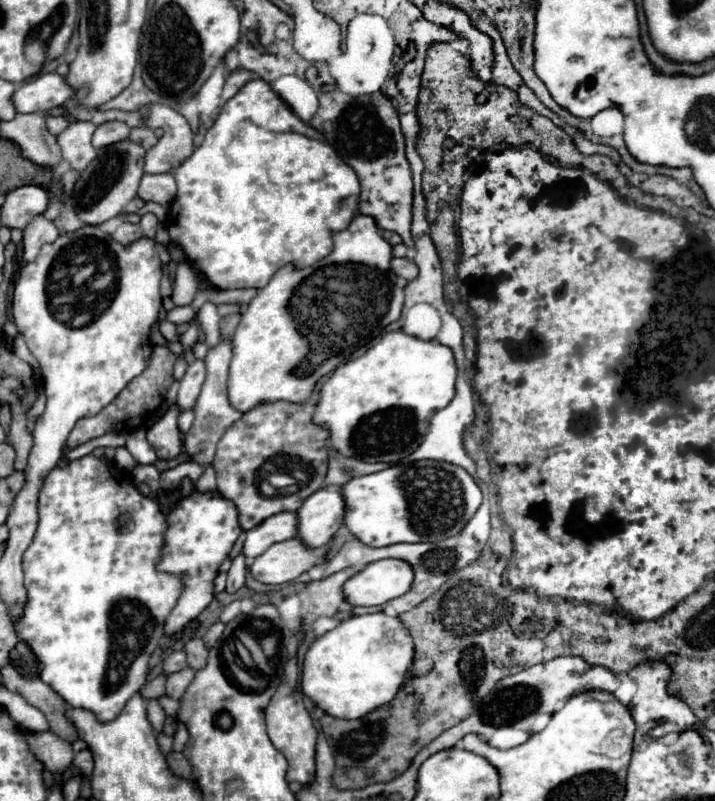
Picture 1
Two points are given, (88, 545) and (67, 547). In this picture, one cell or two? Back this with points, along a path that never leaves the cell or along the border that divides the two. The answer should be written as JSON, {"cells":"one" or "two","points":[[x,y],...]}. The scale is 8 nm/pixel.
{"cells":"one","points":[[77,543]]}

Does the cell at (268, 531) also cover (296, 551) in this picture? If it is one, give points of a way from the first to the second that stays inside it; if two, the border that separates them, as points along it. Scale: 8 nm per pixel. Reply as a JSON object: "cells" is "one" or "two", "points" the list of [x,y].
{"cells":"two","points":[[251,561],[268,550],[272,544],[297,537]]}

